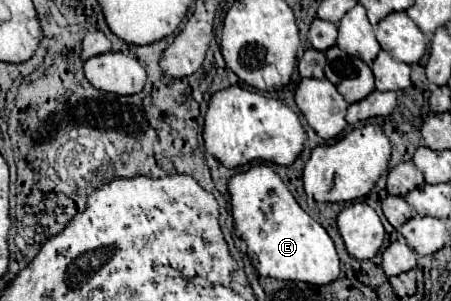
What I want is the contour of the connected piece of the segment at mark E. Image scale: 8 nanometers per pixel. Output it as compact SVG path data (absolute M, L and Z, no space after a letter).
M255 165L245 173L235 175L229 181L229 193L231 193L231 211L235 219L235 227L241 233L241 239L247 243L247 253L255 255L257 259L257 271L265 277L275 277L283 281L303 281L311 285L327 285L339 277L339 255L335 251L335 245L327 231L309 217L287 185L281 181L281 177L267 165Z

